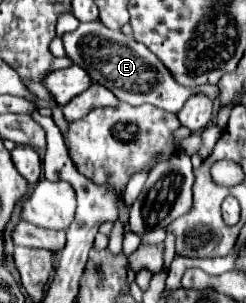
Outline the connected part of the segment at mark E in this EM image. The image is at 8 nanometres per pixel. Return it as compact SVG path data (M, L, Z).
M100 19L94 23L80 23L80 27L74 33L66 33L62 41L64 41L68 57L76 65L80 65L96 83L102 83L124 103L130 103L130 105L150 103L170 113L178 113L182 105L186 103L186 99L190 99L190 95L206 95L212 101L220 97L218 85L184 87L176 83L168 67L160 63L160 59L146 45L132 39L132 35L124 35L122 31L108 29Z

